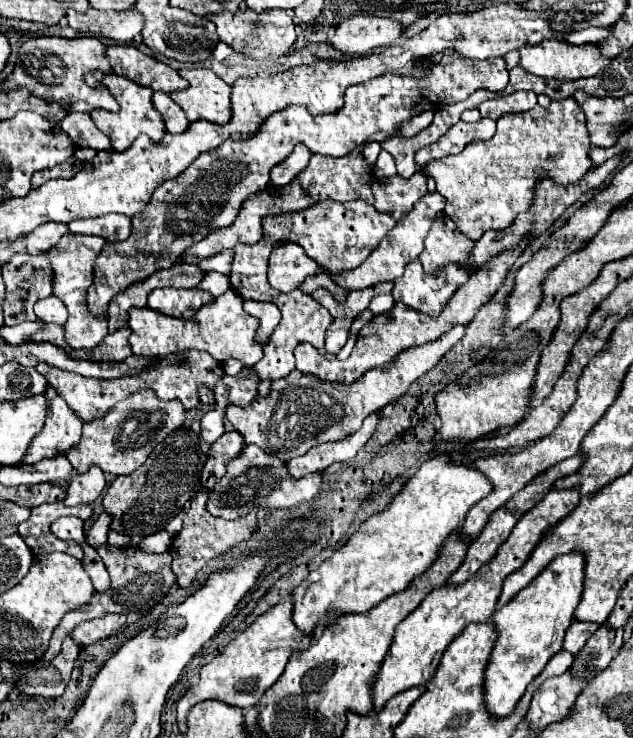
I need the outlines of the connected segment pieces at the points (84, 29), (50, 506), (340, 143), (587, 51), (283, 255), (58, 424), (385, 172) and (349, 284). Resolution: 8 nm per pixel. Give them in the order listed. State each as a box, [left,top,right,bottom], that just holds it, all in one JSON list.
[[66,7,144,43],[18,503,92,561],[88,53,508,315],[520,39,610,81],[268,243,322,291],[20,387,82,465],[373,151,397,179],[330,191,446,291]]

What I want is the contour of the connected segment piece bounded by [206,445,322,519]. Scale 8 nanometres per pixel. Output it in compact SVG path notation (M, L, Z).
M244 445L240 455L234 457L226 465L226 475L214 485L214 489L206 501L206 509L214 517L238 519L238 517L244 517L250 511L258 511L258 509L294 507L302 501L314 499L318 495L320 483L322 483L320 473L318 475L314 473L314 475L302 477L302 479L292 479L286 469L286 463L262 453L262 449L258 449L256 445Z

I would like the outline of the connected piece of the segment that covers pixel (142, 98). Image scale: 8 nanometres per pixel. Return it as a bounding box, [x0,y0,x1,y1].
[86,73,166,151]

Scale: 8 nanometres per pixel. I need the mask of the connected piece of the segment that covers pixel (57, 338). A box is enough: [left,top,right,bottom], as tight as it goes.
[26,323,70,351]

